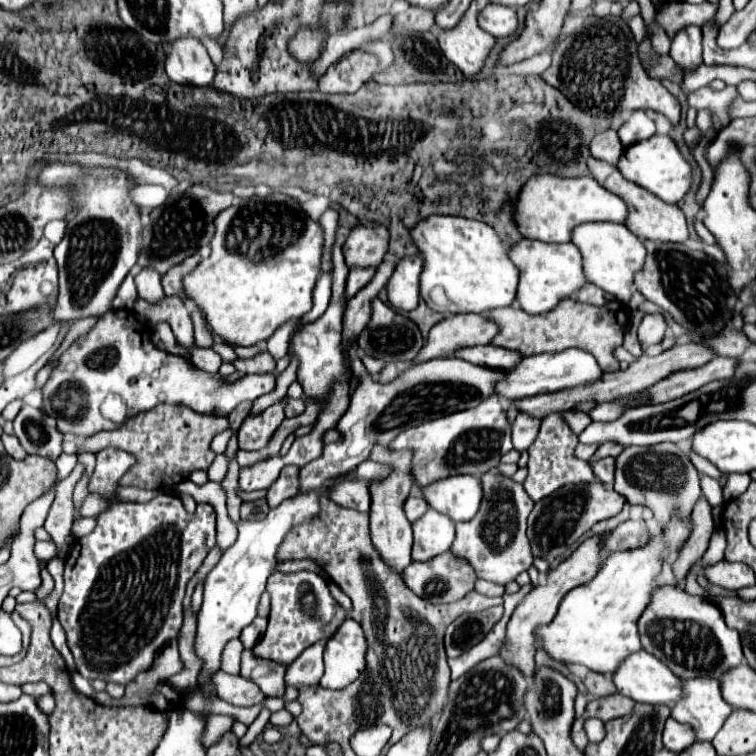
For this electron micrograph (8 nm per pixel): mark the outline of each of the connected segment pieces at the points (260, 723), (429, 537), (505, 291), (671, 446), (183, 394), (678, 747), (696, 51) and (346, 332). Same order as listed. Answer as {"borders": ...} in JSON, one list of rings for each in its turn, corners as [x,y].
{"borders":[[[[263,707],[263,709],[261,709],[261,713],[259,713],[259,717],[251,723],[249,731],[247,731],[247,733],[245,733],[245,737],[241,739],[241,747],[243,747],[243,745],[251,745],[251,743],[255,741],[255,737],[265,729],[265,725],[267,725],[269,717],[271,717],[271,711],[269,711],[267,707]]],[[[429,509],[425,517],[413,521],[413,561],[427,561],[445,549],[451,549],[453,533],[455,523]]],[[[433,215],[425,221],[419,221],[411,229],[411,239],[423,257],[423,273],[419,283],[419,293],[429,309],[439,313],[487,313],[497,307],[509,307],[517,291],[517,267],[509,261],[507,249],[501,245],[493,227],[467,219],[467,217],[445,217]]],[[[657,443],[651,447],[627,447],[617,457],[615,471],[615,491],[627,497],[631,505],[649,507],[657,517],[657,525],[665,527],[671,519],[673,509],[679,511],[685,523],[689,521],[689,513],[693,505],[701,497],[699,473],[689,461],[687,451],[677,443]]],[[[111,309],[99,317],[89,333],[81,335],[61,355],[57,367],[51,371],[51,377],[43,387],[43,411],[57,421],[57,429],[61,433],[91,437],[99,431],[115,429],[113,421],[99,413],[107,393],[115,393],[125,401],[127,417],[145,413],[161,403],[187,405],[197,413],[225,417],[239,403],[255,401],[273,389],[273,375],[245,375],[237,383],[225,383],[219,373],[209,375],[197,367],[191,367],[183,357],[175,357],[157,349],[151,341],[151,329],[141,323],[133,311]]],[[[669,717],[669,721],[665,723],[665,731],[663,731],[663,743],[667,749],[681,753],[683,749],[687,749],[691,743],[695,741],[695,733],[689,725],[685,723],[677,723]]],[[[687,27],[671,43],[669,55],[677,63],[677,67],[685,71],[693,71],[703,63],[701,57],[701,29],[699,27]]],[[[381,263],[377,267],[373,281],[365,289],[361,289],[353,299],[349,299],[349,305],[347,305],[347,311],[343,317],[343,345],[345,345],[345,349],[363,331],[365,321],[369,321],[371,299],[377,297],[377,293],[387,285],[393,269],[395,269],[393,263]]]]}

